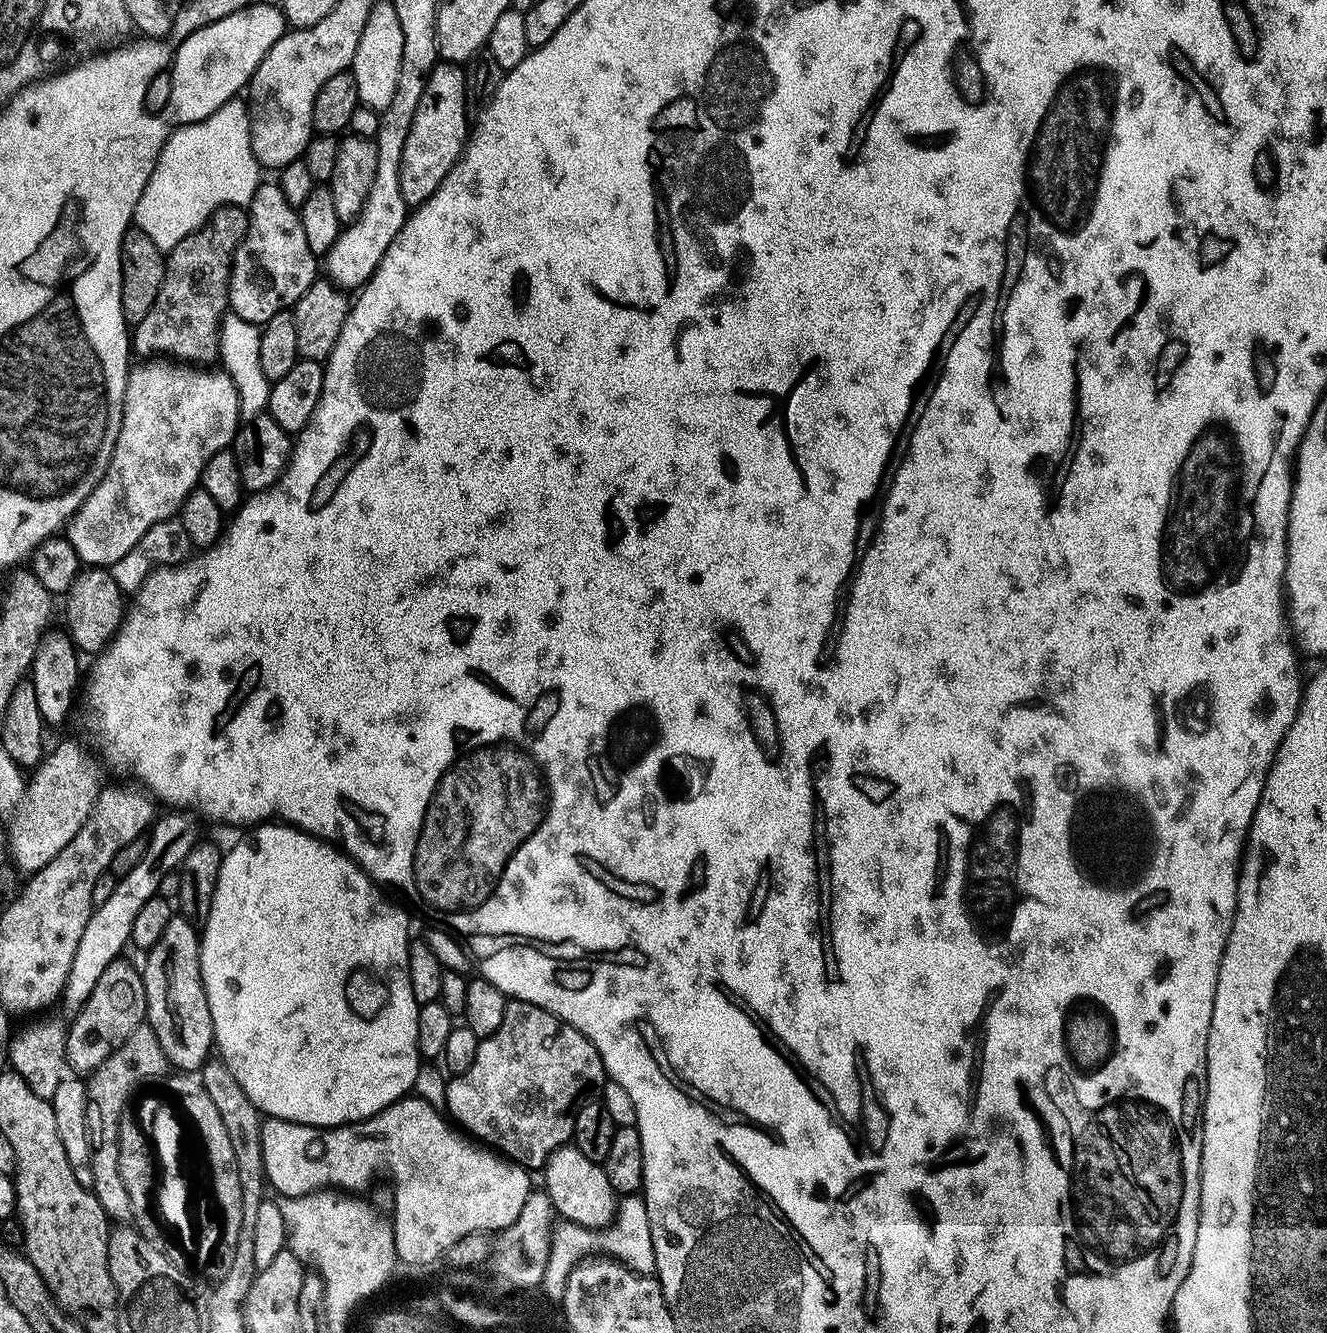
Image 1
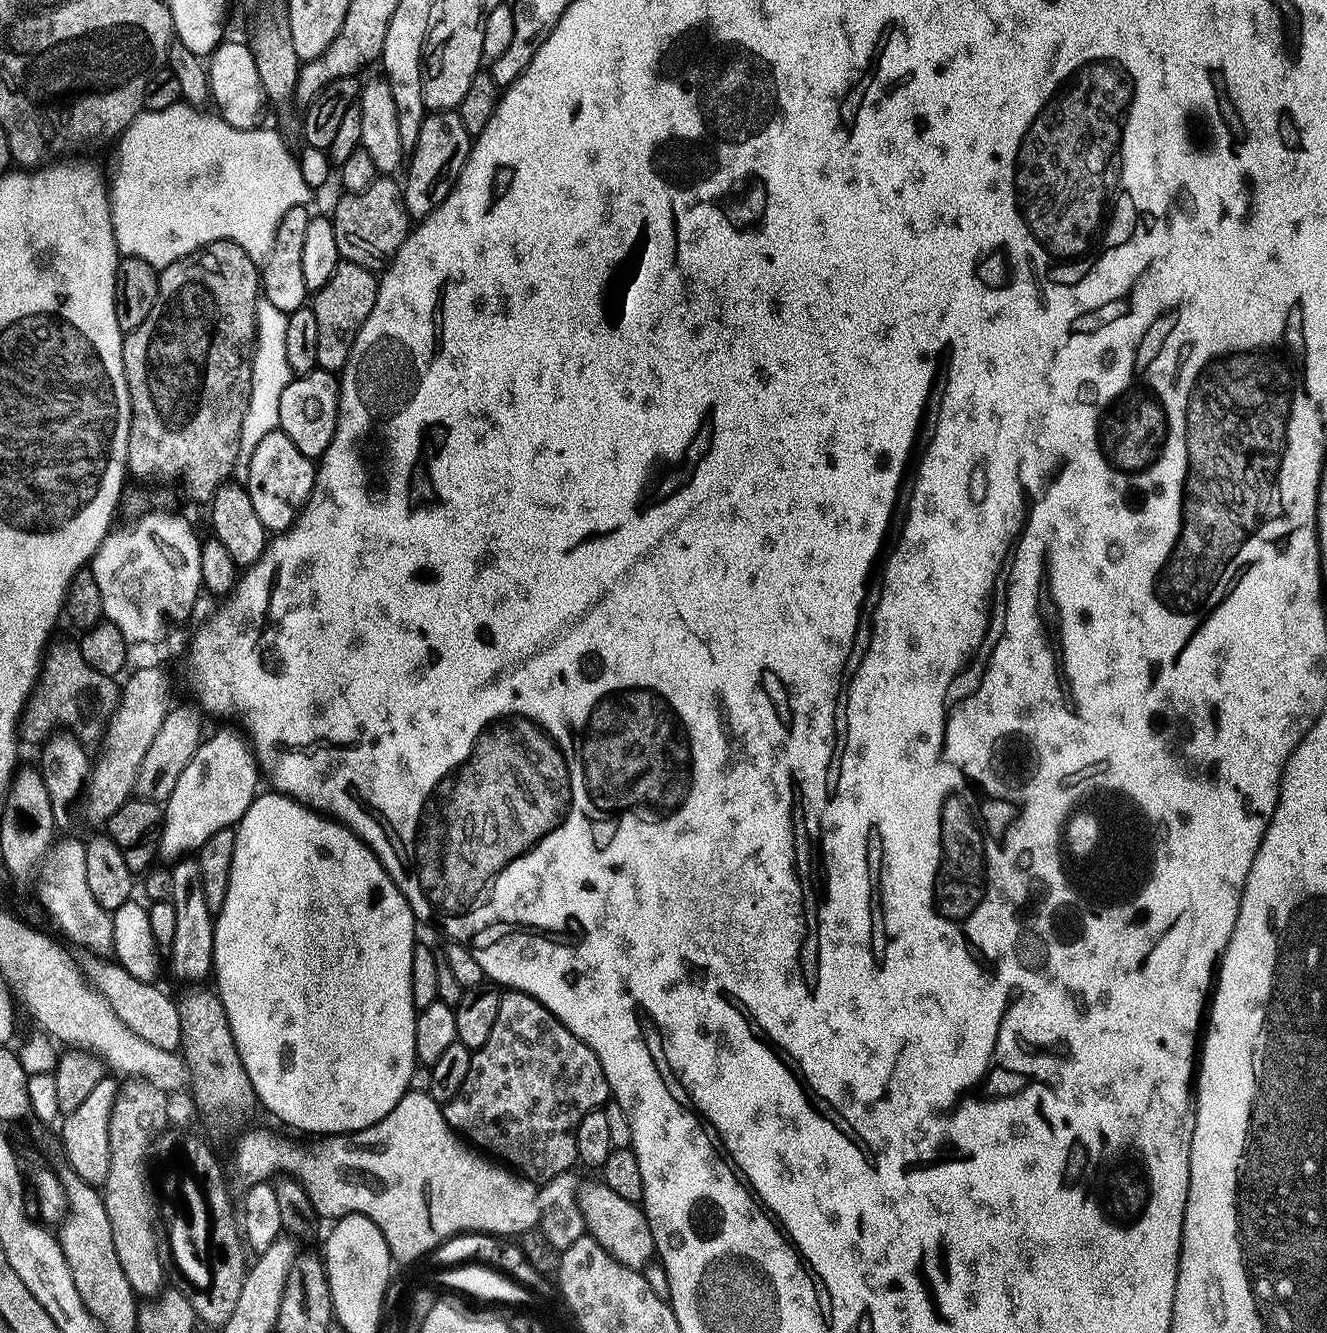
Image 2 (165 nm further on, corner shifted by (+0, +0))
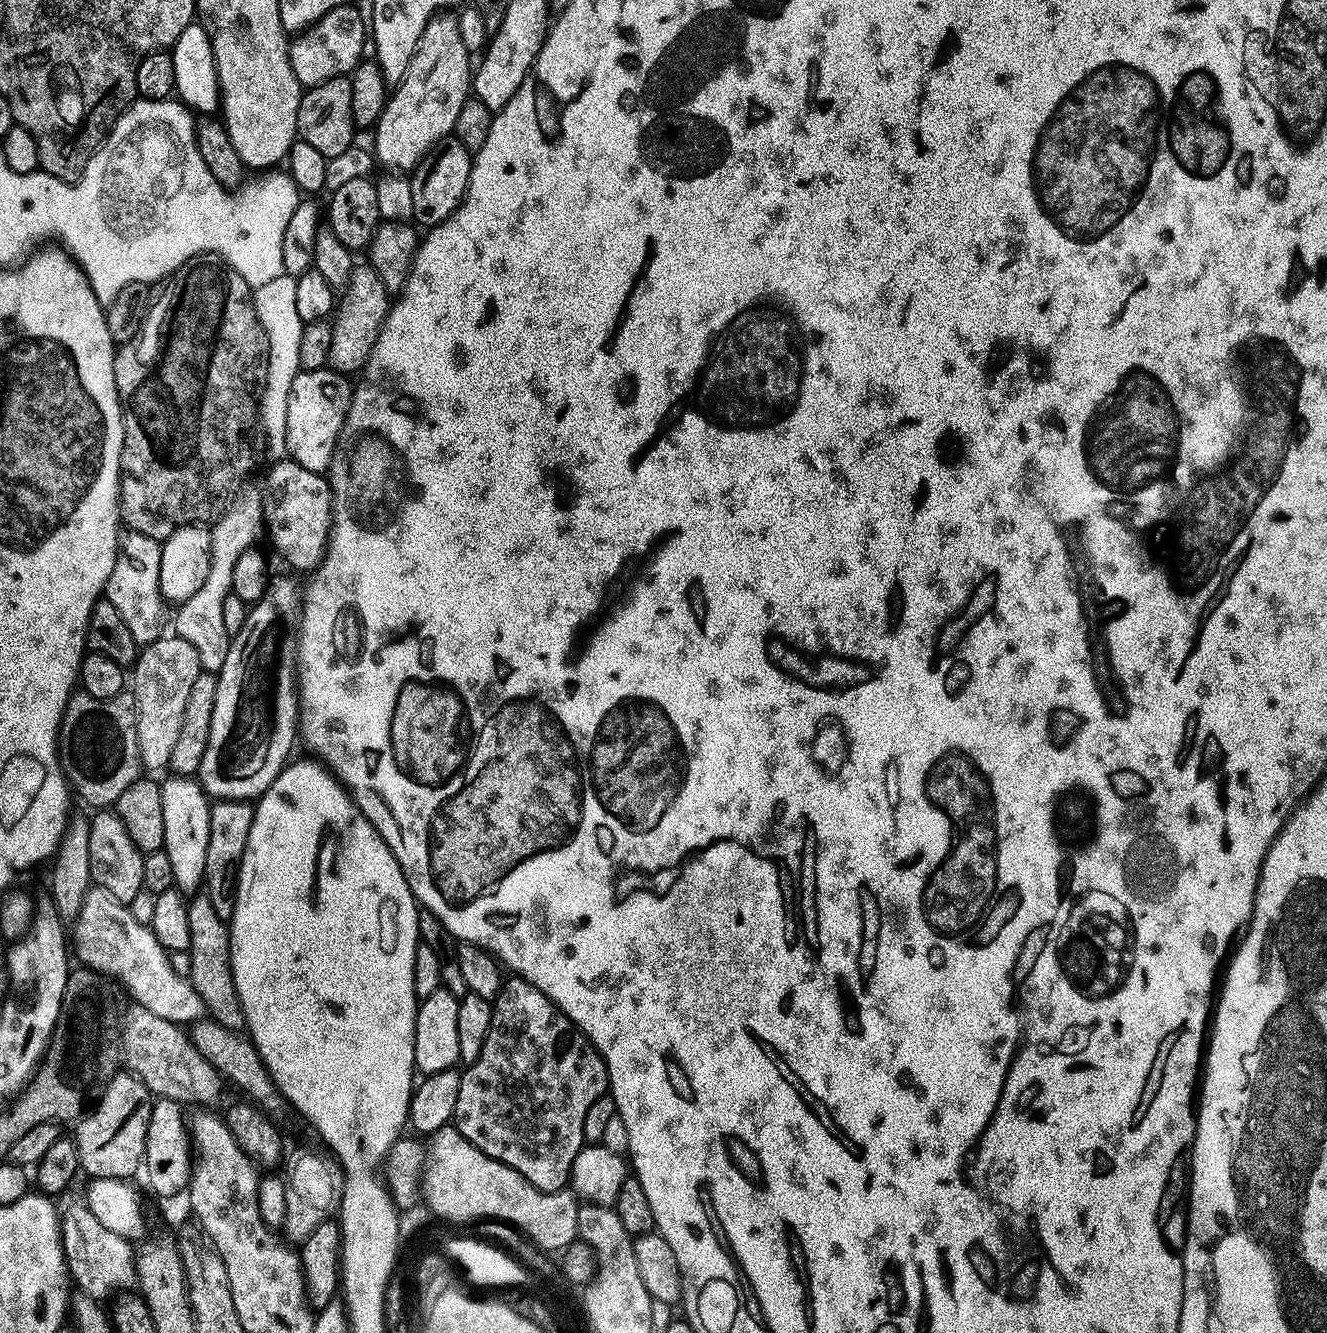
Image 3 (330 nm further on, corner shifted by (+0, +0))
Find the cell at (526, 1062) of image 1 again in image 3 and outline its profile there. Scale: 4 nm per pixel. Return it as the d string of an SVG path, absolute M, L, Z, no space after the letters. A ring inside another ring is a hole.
M518 975L505 979L504 985L500 988L500 994L496 997L492 1005L492 1017L490 1018L490 1034L486 1034L486 1042L482 1046L482 1054L473 1064L467 1065L460 1072L460 1085L458 1086L458 1106L454 1106L452 1119L457 1128L471 1144L482 1154L518 1170L530 1186L534 1186L539 1192L562 1192L569 1187L572 1178L572 1167L574 1158L578 1158L580 1149L585 1147L582 1126L586 1123L586 1110L598 1097L605 1095L609 1091L608 1068L604 1064L604 1059L600 1057L600 1052L592 1044L592 1041L581 1032L580 1028L557 1004L546 994L542 994L530 982L526 982Z

